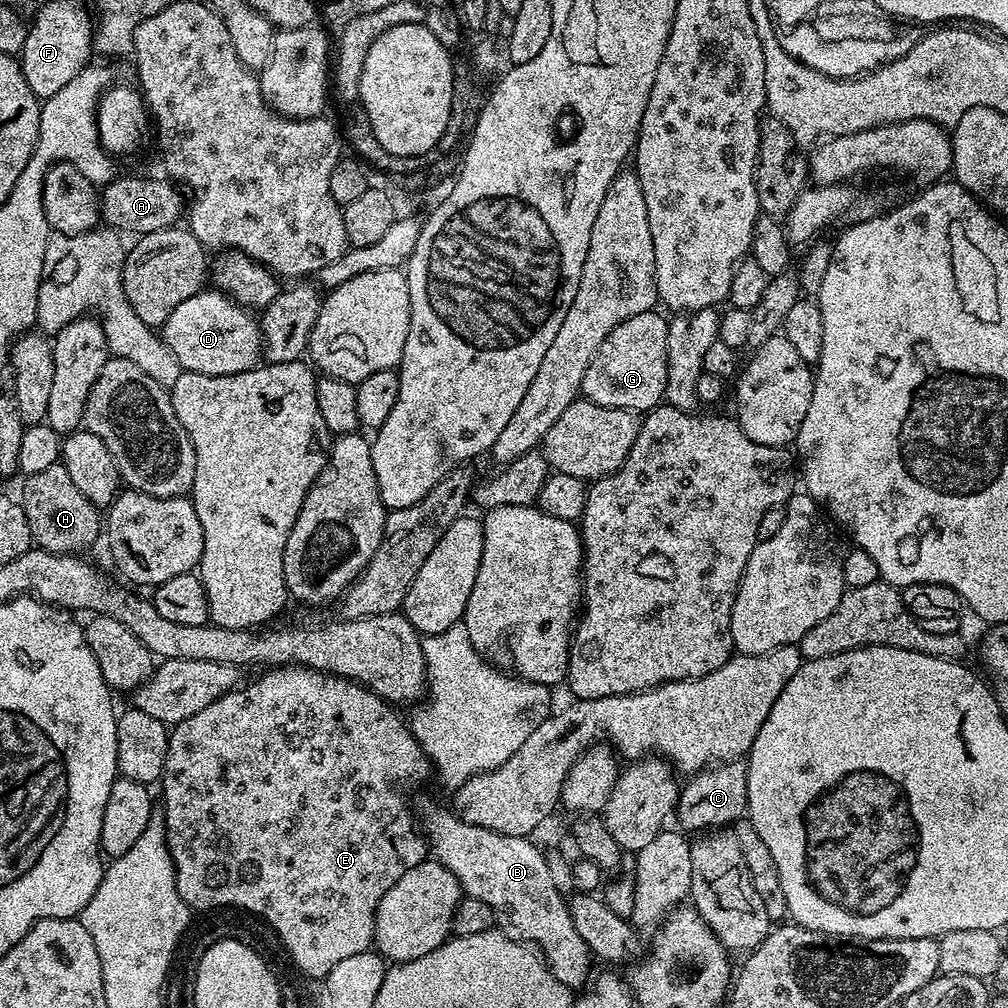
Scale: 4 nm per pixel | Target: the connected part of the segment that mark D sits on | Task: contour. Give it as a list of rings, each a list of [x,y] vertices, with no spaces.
[[[201,290],[186,302],[180,303],[166,318],[162,325],[162,339],[164,343],[170,346],[174,358],[178,358],[181,369],[185,372],[197,372],[207,376],[229,376],[245,372],[251,368],[257,367],[262,360],[262,337],[260,334],[260,321],[249,309],[242,304],[237,304],[229,296],[225,296],[219,290]]]

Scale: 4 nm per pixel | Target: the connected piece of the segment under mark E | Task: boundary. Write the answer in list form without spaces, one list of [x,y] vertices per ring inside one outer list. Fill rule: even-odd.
[[[281,666],[275,670],[265,671],[265,673],[265,676],[260,676],[257,680],[250,681],[249,684],[247,682],[241,683],[210,706],[206,706],[206,710],[198,710],[198,714],[190,714],[190,718],[186,718],[169,731],[166,766],[162,777],[162,785],[164,784],[164,809],[162,809],[164,832],[168,835],[168,849],[174,862],[178,894],[187,902],[189,909],[218,908],[218,910],[225,910],[230,904],[242,904],[248,905],[248,908],[255,909],[257,912],[262,912],[264,916],[268,916],[272,920],[280,932],[283,932],[289,948],[292,948],[296,959],[300,961],[302,966],[300,972],[304,976],[313,976],[316,982],[320,982],[330,974],[330,970],[334,970],[334,966],[338,966],[338,962],[343,962],[344,959],[350,958],[354,954],[367,952],[373,947],[374,922],[376,921],[378,902],[382,902],[382,894],[386,894],[386,890],[390,890],[390,886],[394,886],[394,882],[398,882],[398,878],[402,878],[402,874],[406,874],[406,870],[414,870],[429,855],[423,831],[418,827],[417,821],[410,811],[409,801],[408,804],[404,801],[400,787],[403,786],[404,780],[424,780],[427,778],[428,772],[430,776],[430,763],[427,754],[423,752],[423,746],[416,740],[406,723],[405,717],[400,717],[396,713],[399,711],[393,705],[383,700],[381,696],[374,695],[367,686],[357,684],[356,681],[343,676],[333,676],[331,672],[319,672],[314,668],[301,668],[299,666]]]

